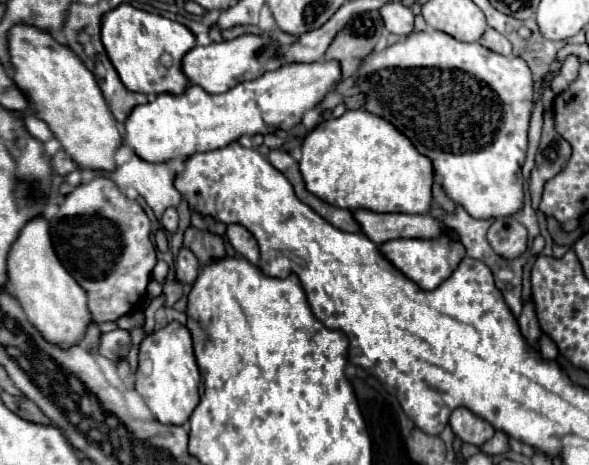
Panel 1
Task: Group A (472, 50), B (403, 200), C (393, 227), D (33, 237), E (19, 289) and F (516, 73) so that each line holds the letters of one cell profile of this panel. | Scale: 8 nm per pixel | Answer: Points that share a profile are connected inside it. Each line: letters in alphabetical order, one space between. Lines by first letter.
A F
B
C
D E

